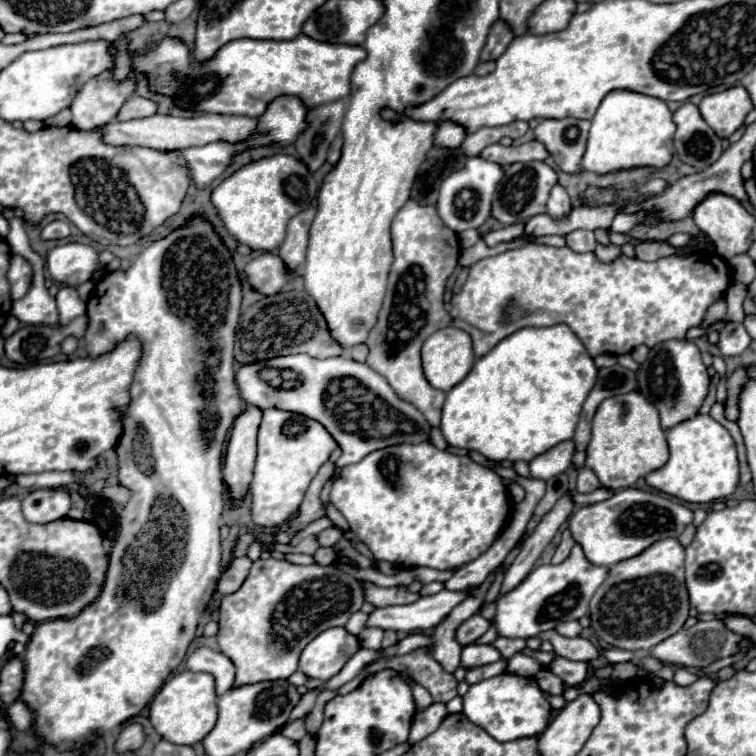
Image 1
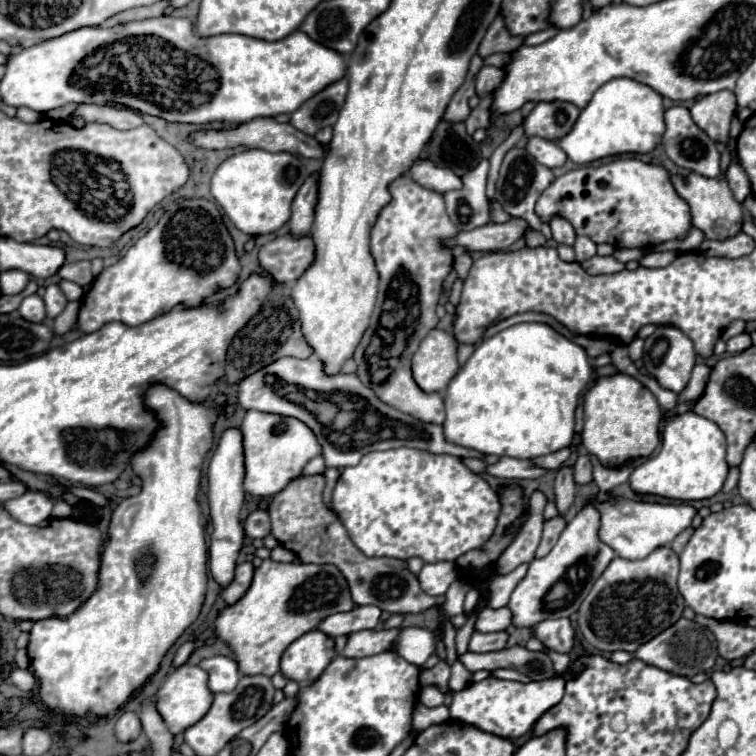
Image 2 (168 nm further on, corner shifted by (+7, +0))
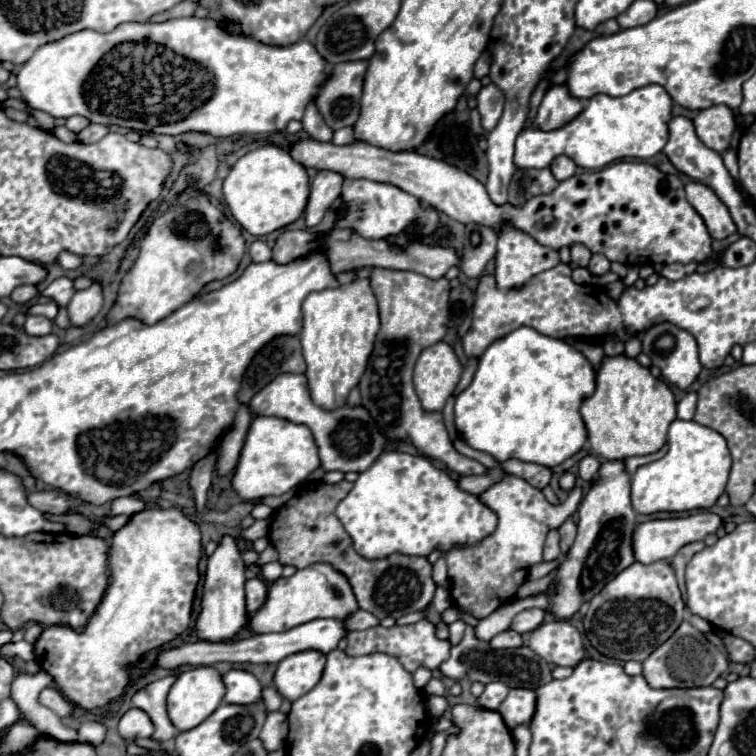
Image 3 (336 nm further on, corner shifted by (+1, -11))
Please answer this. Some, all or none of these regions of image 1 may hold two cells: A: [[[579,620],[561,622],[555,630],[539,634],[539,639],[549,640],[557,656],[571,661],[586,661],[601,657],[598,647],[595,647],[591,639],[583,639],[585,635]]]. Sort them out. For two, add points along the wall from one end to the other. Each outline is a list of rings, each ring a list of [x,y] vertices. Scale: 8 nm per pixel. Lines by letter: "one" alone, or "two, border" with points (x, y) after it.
A: two, border (553, 630), (556, 630), (562, 636), (582, 635)

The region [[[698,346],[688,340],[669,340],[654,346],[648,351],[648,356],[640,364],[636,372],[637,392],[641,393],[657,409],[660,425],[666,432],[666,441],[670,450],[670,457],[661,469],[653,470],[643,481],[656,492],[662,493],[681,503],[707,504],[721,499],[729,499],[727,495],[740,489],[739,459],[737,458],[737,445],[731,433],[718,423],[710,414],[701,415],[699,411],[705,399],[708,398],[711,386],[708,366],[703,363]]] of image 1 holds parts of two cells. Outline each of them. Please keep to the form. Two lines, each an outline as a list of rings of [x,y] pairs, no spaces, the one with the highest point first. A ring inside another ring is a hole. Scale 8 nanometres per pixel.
[[[664,341],[648,351],[646,360],[636,372],[637,392],[657,409],[664,432],[696,417],[701,405],[710,396],[711,377],[701,357],[700,349],[692,341]]]
[[[710,414],[682,421],[666,432],[670,457],[661,469],[653,470],[643,481],[656,492],[681,503],[707,504],[721,499],[740,489],[739,459],[737,445],[731,433]]]

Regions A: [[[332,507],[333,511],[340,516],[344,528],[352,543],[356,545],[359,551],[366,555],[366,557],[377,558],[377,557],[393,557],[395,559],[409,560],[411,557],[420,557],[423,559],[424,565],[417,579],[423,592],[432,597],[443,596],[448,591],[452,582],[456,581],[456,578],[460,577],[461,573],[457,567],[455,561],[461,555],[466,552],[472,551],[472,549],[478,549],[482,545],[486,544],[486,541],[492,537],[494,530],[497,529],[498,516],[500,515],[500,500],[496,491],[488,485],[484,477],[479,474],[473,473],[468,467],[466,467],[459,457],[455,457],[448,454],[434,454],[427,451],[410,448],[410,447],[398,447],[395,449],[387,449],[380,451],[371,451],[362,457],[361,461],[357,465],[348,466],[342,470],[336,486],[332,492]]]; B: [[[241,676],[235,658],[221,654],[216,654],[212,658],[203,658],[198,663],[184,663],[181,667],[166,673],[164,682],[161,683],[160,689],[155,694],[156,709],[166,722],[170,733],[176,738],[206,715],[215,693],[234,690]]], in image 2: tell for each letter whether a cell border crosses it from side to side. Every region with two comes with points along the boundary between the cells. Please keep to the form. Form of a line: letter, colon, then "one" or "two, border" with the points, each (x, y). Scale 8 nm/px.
A: two, border (425, 562), (437, 560), (451, 560), (454, 562)
B: two, border (198, 663), (207, 676), (209, 690), (214, 693)

